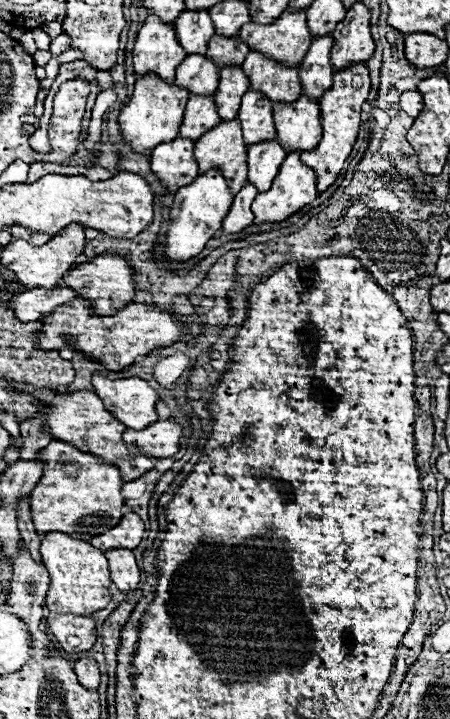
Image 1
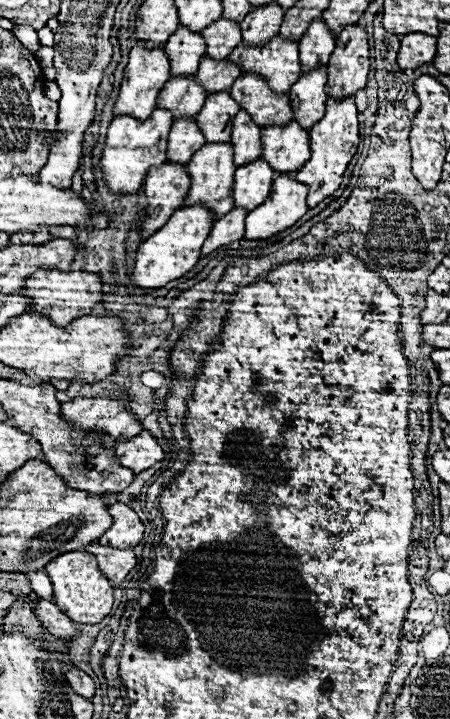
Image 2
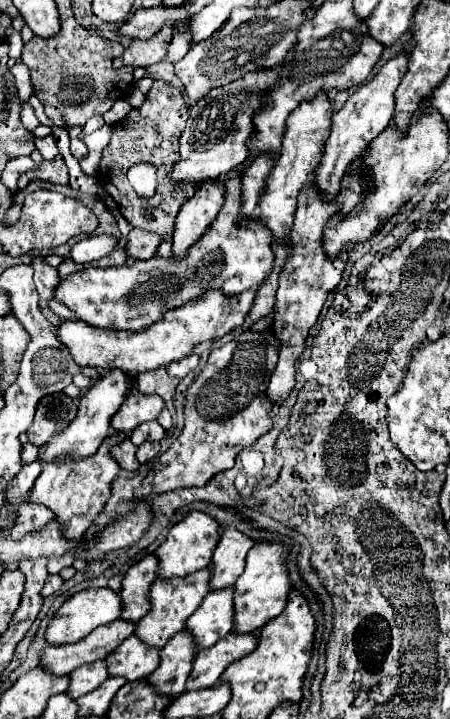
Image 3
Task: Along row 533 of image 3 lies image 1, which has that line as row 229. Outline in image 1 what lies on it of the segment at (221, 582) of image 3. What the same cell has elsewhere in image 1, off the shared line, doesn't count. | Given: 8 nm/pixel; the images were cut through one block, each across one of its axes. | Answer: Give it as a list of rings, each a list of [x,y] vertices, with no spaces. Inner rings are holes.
[[[250,182],[242,186],[242,190],[234,196],[234,204],[232,204],[228,216],[222,222],[222,234],[240,232],[242,228],[246,228],[254,222],[254,214],[250,210],[250,204],[252,204],[256,192],[258,192],[256,186]]]

